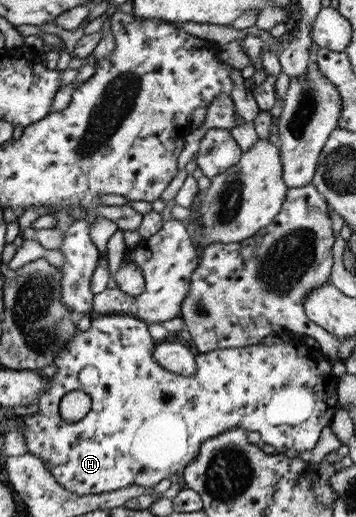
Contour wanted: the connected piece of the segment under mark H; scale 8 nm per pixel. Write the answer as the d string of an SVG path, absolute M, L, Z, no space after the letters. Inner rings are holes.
M91 315L90 327L84 332L78 332L74 339L70 339L70 343L64 346L64 349L55 354L53 364L56 365L57 371L48 378L49 386L44 392L38 394L36 401L37 413L22 417L22 421L17 424L18 432L22 432L25 443L27 444L28 453L37 456L46 467L46 470L51 474L51 477L68 492L85 495L85 494L100 494L109 493L113 490L118 490L130 485L140 485L154 487L160 480L164 478L173 479L174 476L180 476L183 468L193 460L198 452L201 442L208 440L210 437L215 437L217 434L233 428L243 428L249 431L256 431L260 435L260 440L264 442L266 449L276 453L288 454L289 457L296 457L296 454L309 451L313 448L318 440L318 434L322 432L321 428L329 426L330 421L338 410L336 384L338 377L332 373L332 365L330 358L327 358L320 350L311 349L306 345L298 345L293 338L286 337L284 345L282 343L258 344L258 346L246 346L246 348L234 348L224 350L214 350L207 353L195 353L195 374L179 375L168 370L164 370L152 358L152 350L154 350L154 340L152 340L146 328L148 324L134 317L127 315ZM92 368L96 370L98 378L90 384L84 384L86 378L78 378L82 370ZM73 390L81 390L90 398L90 409L84 415L84 418L78 422L64 422L60 419L59 402L62 396Z

